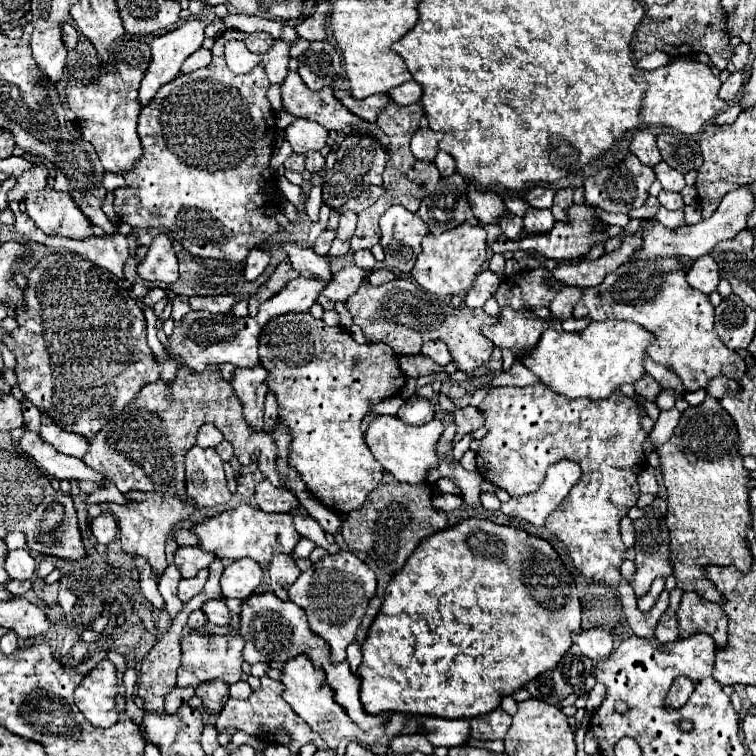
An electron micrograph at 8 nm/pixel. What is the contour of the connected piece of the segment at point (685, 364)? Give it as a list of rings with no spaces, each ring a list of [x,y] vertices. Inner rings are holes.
[[[675,258],[657,260],[633,260],[623,264],[615,272],[607,274],[605,280],[595,288],[583,290],[583,300],[573,308],[573,318],[591,320],[631,320],[647,328],[655,336],[647,354],[673,374],[677,374],[687,392],[705,388],[715,376],[727,376],[739,380],[745,376],[745,362],[721,344],[713,328],[713,306],[709,296],[691,288],[685,280],[685,272]],[[593,312],[593,316],[589,316]]]

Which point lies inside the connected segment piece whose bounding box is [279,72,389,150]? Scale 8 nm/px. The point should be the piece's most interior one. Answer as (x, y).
(321, 106)

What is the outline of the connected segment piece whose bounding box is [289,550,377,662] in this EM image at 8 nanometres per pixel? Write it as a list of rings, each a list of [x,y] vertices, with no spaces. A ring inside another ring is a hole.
[[[337,552],[321,558],[309,570],[301,572],[289,590],[289,600],[301,606],[309,616],[309,626],[331,646],[331,660],[343,662],[347,646],[355,640],[357,626],[377,588],[373,570],[351,552]]]

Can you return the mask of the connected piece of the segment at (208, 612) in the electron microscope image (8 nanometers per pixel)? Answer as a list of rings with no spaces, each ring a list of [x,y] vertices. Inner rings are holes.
[[[207,600],[207,602],[201,606],[201,610],[205,612],[205,616],[207,616],[207,620],[209,620],[211,624],[225,626],[225,624],[231,622],[231,612],[229,612],[229,608],[225,606],[223,600]]]

